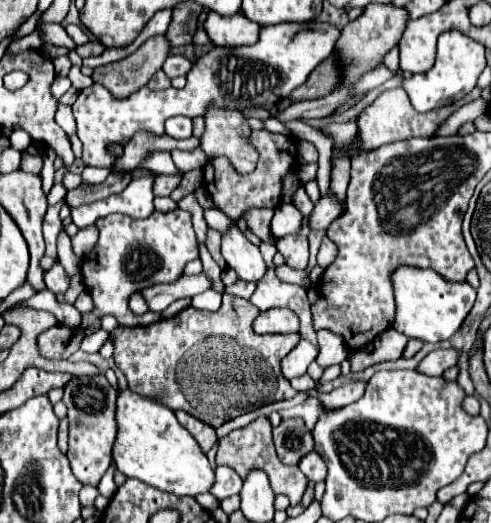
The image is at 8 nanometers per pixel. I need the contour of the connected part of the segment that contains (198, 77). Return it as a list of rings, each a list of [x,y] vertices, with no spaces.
[[[310,22],[306,30],[292,30],[292,24],[274,24],[274,26],[262,26],[260,30],[260,40],[254,46],[244,46],[244,48],[214,48],[210,50],[206,56],[202,56],[198,60],[198,64],[190,70],[188,74],[188,82],[182,90],[176,88],[168,88],[168,90],[160,90],[160,92],[152,92],[146,86],[142,90],[138,90],[136,94],[132,94],[130,98],[124,100],[114,100],[110,96],[110,92],[100,86],[100,84],[92,84],[90,88],[82,90],[78,94],[78,100],[74,102],[72,110],[74,110],[74,118],[76,118],[76,126],[78,126],[78,138],[82,140],[84,148],[82,148],[82,162],[84,166],[92,166],[92,168],[106,168],[110,172],[122,172],[120,168],[116,168],[116,154],[110,150],[112,146],[126,146],[130,142],[130,138],[136,132],[150,132],[156,136],[164,136],[164,122],[172,116],[204,116],[206,106],[210,102],[214,102],[220,108],[246,108],[246,106],[268,106],[272,108],[278,100],[284,100],[292,94],[292,90],[296,90],[298,86],[302,86],[308,78],[308,74],[324,60],[332,54],[336,40],[340,38],[340,32],[330,26],[330,24],[322,24],[322,22]]]

